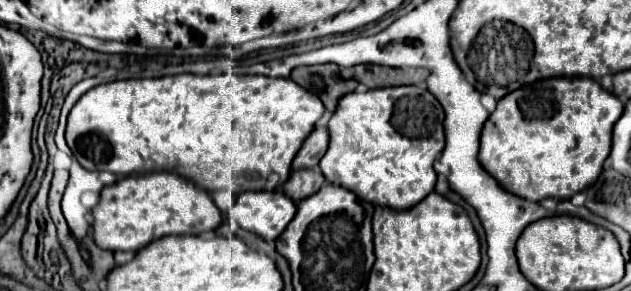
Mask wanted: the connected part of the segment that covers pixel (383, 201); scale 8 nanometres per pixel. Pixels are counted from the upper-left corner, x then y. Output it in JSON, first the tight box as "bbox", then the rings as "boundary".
{"bbox":[319,85,445,209],"boundary":[[[419,85],[349,93],[327,123],[329,149],[319,161],[321,173],[325,181],[353,191],[371,205],[411,209],[435,187],[433,161],[445,147],[443,119],[439,101]]]}

